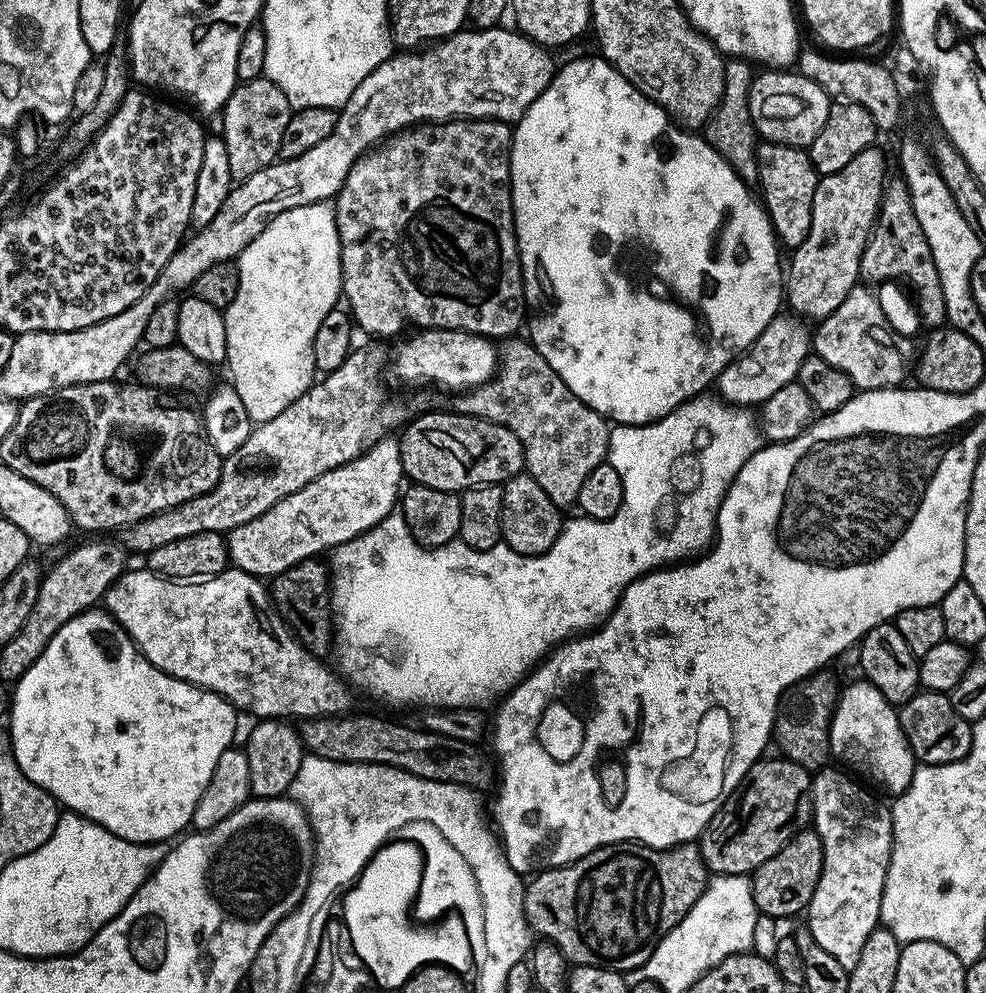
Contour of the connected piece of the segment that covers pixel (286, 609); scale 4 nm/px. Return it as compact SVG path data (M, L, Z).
M319 559L303 560L277 576L271 577L270 600L274 612L281 616L283 623L295 639L299 640L313 656L327 657L334 644L334 617L330 607L330 576L320 565Z

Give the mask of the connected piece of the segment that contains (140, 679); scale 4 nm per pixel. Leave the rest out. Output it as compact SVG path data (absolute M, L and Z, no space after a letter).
M89 610L66 622L66 626L62 626L62 630L58 630L58 634L50 638L50 646L42 650L38 662L34 662L34 666L30 666L30 670L26 670L26 674L22 674L22 678L15 681L14 688L16 693L12 696L10 739L12 753L22 774L26 774L26 778L30 778L30 782L34 782L39 788L45 788L67 811L77 812L79 816L84 816L95 824L101 824L118 838L135 844L171 841L185 831L184 827L187 829L191 825L194 806L198 806L198 798L202 798L202 790L206 790L214 774L214 766L218 766L218 757L233 747L235 741L232 739L236 736L238 712L232 703L219 696L217 692L208 692L205 688L188 684L185 680L179 680L155 668L140 653L140 649L116 617L104 610Z

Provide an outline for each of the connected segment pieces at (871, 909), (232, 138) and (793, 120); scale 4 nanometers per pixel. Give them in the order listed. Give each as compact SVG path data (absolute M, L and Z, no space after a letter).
M825 766L819 769L810 780L812 820L816 823L813 824L814 830L820 839L822 866L816 889L806 909L806 927L812 933L814 942L818 942L818 946L822 946L826 954L834 954L834 958L838 958L838 963L850 970L854 962L858 962L858 954L862 954L866 938L870 938L872 931L880 924L880 903L892 853L892 813L889 805L875 800L863 788L865 785L859 779L853 778L839 767L832 767Z
M261 78L237 83L222 109L222 135L226 142L226 154L230 157L233 181L250 178L258 174L258 170L277 163L282 146L282 133L286 131L286 122L290 122L293 111L286 94L282 94L282 90L273 80Z
M764 70L753 79L748 95L748 105L750 106L750 118L752 125L756 128L757 137L761 141L770 144L785 144L791 148L807 149L808 145L818 138L818 130L826 126L826 118L830 107L830 97L810 78L796 70Z

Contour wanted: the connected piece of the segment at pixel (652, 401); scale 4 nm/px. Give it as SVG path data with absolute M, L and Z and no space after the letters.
M603 58L595 59L572 60L561 72L559 69L553 75L548 89L524 111L522 119L515 121L512 134L512 155L510 157L510 167L512 170L512 218L516 225L516 246L520 250L520 268L524 271L524 299L527 307L530 309L531 320L533 316L530 343L538 350L538 354L542 354L542 358L546 358L546 362L550 362L550 366L556 371L558 378L562 378L562 382L566 382L566 386L570 386L570 390L583 404L590 406L594 411L600 413L601 416L615 422L617 425L635 424L643 426L645 424L653 424L655 420L661 420L663 416L668 416L674 412L679 404L685 404L692 397L701 395L707 389L704 387L711 380L713 383L719 377L723 368L727 368L737 357L749 351L759 341L762 330L766 330L766 326L770 321L776 319L782 308L782 264L780 268L780 256L776 253L776 248L778 249L778 237L772 227L771 220L768 219L765 209L757 199L755 201L751 194L748 193L747 188L749 187L745 184L745 181L741 180L740 176L725 163L724 159L708 145L707 139L703 135L693 134L691 131L677 126L664 109L656 105L653 100L647 100L607 60Z

